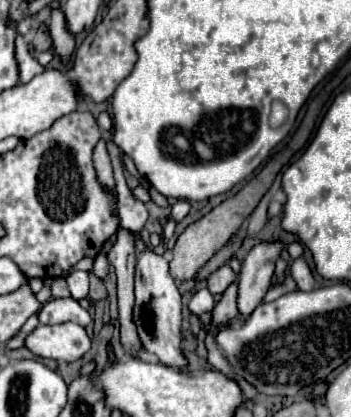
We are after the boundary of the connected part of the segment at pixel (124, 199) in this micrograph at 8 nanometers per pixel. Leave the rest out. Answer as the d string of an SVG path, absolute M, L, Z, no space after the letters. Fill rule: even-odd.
M108 141L108 153L112 157L112 167L114 167L114 179L116 179L116 193L118 193L118 215L120 215L120 225L130 229L130 231L140 231L148 219L148 211L146 205L136 199L124 179L124 169L122 169L122 161L120 159L120 149Z

